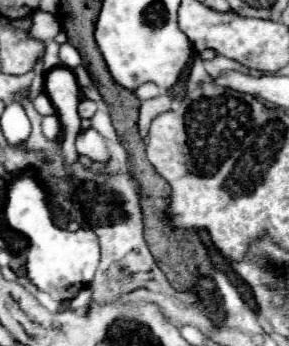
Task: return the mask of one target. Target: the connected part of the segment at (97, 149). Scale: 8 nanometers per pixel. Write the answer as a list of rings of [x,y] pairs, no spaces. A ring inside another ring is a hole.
[[[94,129],[78,133],[78,137],[76,137],[76,151],[78,151],[78,155],[86,155],[88,159],[92,159],[94,163],[102,163],[104,165],[104,163],[110,161],[106,139],[98,131],[94,131]]]

